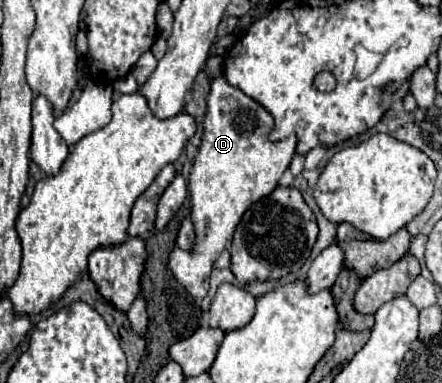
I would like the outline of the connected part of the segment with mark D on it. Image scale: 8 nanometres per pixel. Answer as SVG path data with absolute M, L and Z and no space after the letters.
M217 76L211 82L207 110L203 116L203 138L189 174L195 242L191 250L175 246L169 254L169 268L173 276L195 300L205 298L209 292L209 274L219 254L233 240L235 228L245 210L277 188L281 174L295 156L293 136L273 144L269 142L271 128L273 118L265 112L265 108L261 108L261 104L245 96L239 88L227 84L223 76Z

